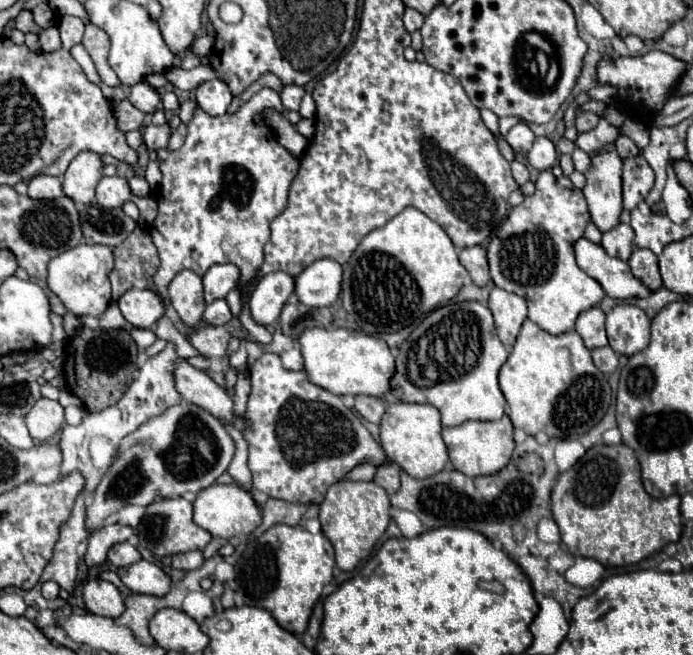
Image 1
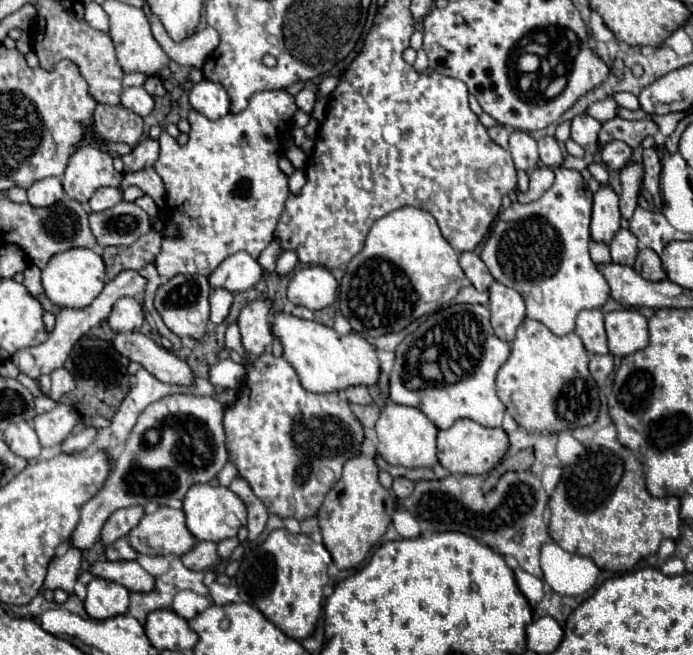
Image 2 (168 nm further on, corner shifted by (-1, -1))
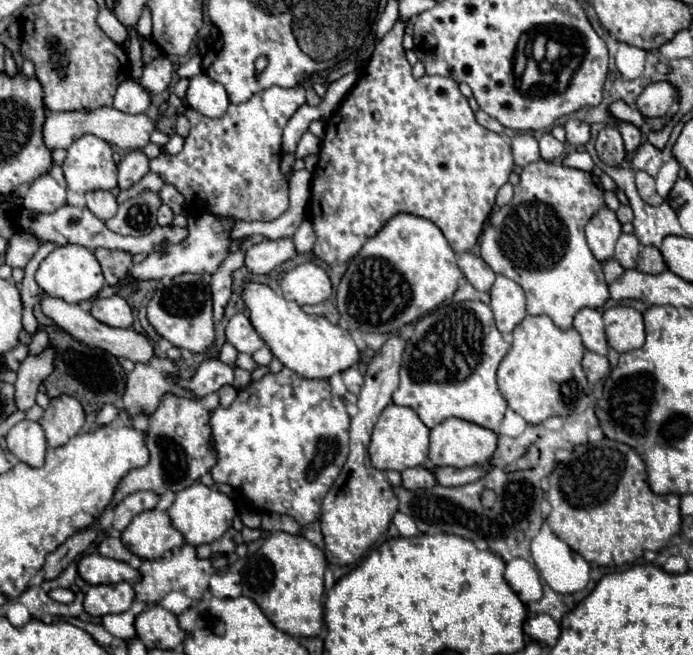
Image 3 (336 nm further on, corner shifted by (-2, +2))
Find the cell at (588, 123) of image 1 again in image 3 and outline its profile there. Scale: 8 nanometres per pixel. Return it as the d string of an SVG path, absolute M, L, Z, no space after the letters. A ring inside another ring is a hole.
M570 119L566 125L566 141L570 145L586 145L588 139L590 139L590 125L584 123L584 121L576 121L576 119Z

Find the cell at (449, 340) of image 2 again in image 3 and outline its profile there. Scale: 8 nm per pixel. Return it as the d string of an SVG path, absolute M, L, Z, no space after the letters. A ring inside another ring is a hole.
M486 303L444 305L416 323L404 349L400 387L392 401L414 409L428 429L448 417L458 417L496 431L508 407L496 385L496 369L508 349L510 345L496 329L492 309Z

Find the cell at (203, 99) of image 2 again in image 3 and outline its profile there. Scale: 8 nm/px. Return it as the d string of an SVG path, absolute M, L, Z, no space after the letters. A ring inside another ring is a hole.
M204 73L190 77L190 85L186 91L186 103L194 111L200 111L206 117L220 117L230 105L224 87L208 79L208 75Z

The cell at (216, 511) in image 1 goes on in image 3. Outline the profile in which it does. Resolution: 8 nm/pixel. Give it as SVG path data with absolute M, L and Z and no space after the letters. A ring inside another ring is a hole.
M194 483L194 485L186 487L184 491L176 493L176 499L174 499L172 507L168 509L168 515L170 515L172 527L182 533L184 541L198 547L198 545L216 541L218 537L222 537L228 531L228 527L232 527L232 519L236 517L236 507L228 495L224 495L220 491L212 491L210 487L206 487L202 483Z

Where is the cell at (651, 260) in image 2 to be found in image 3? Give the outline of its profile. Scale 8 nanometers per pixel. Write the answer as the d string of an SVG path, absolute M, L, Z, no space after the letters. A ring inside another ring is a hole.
M642 247L636 269L642 273L662 273L666 269L662 253L656 247Z

